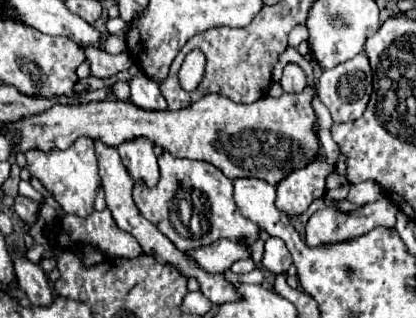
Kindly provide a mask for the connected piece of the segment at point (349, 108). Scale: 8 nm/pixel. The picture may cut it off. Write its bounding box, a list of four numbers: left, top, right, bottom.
[317,53,373,123]

